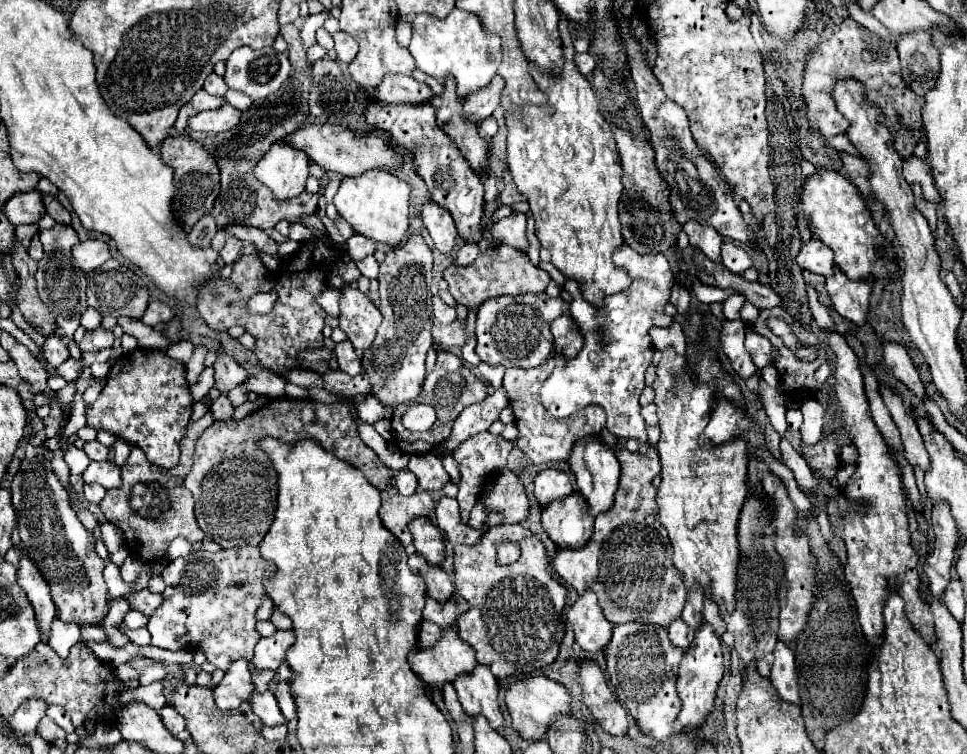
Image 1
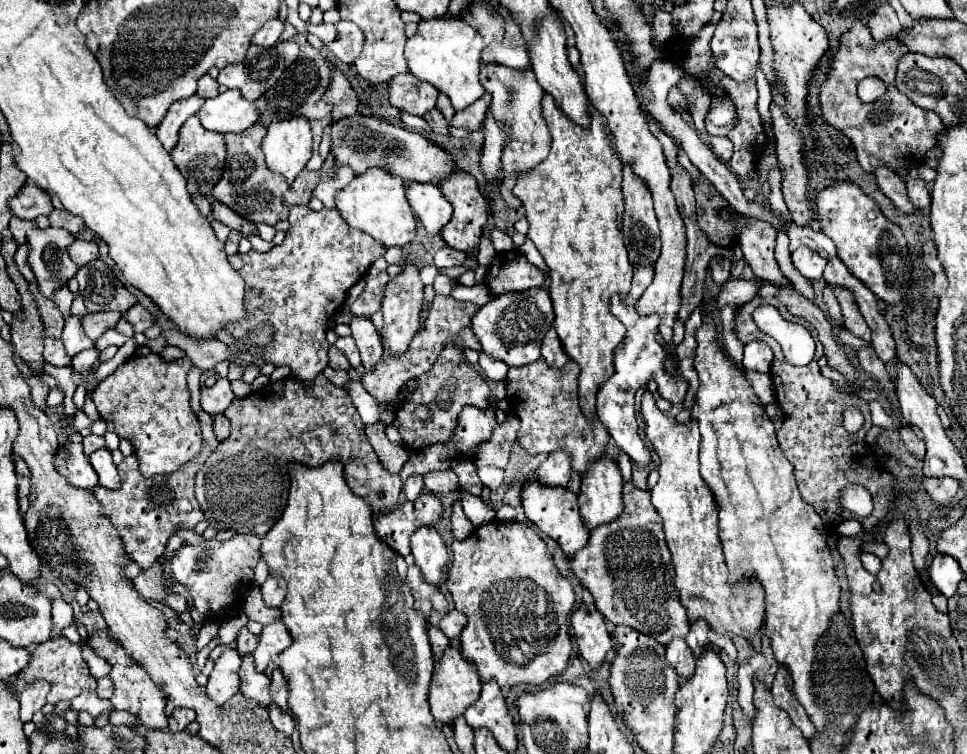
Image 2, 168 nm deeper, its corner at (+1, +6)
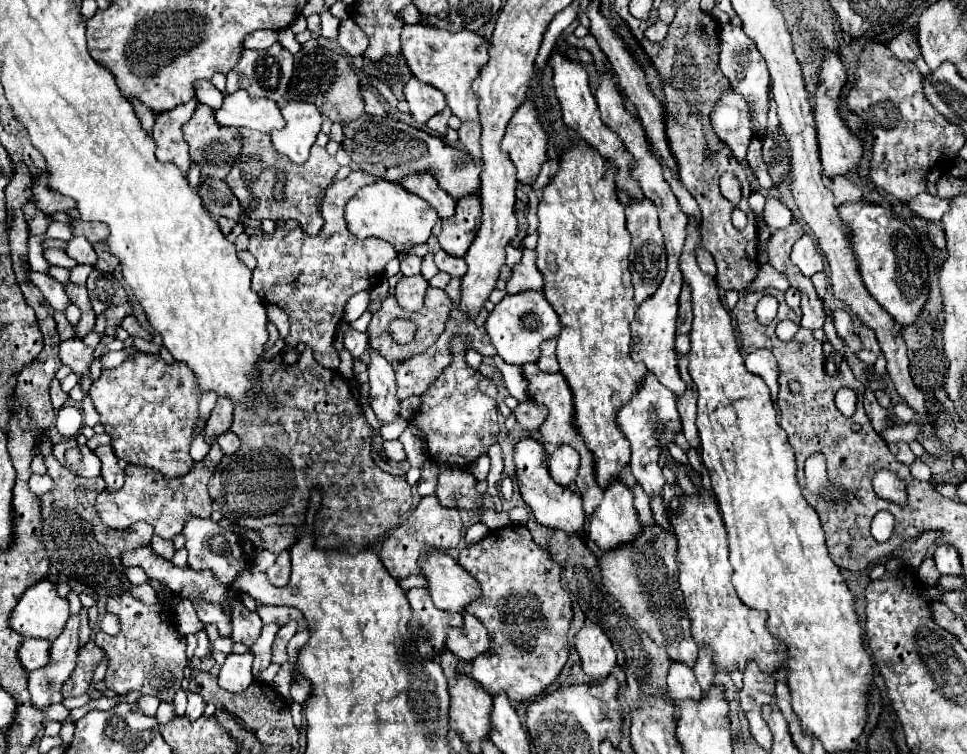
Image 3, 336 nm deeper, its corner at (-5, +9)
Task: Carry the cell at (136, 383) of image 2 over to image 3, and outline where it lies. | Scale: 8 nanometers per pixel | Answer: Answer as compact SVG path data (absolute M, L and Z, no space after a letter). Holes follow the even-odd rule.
M136 353L120 367L102 371L102 377L94 381L90 387L90 397L96 411L100 413L100 423L104 425L104 431L112 437L116 457L132 465L154 469L168 479L178 479L190 473L190 469L196 463L190 457L190 443L194 439L194 429L198 423L200 389L196 385L194 371L188 365L184 363L168 365L158 353Z

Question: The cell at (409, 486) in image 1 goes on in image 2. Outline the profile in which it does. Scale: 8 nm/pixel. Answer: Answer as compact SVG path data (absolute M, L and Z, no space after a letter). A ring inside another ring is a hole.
M410 476L404 484L404 494L408 500L416 500L424 490L424 482L422 482L422 476Z

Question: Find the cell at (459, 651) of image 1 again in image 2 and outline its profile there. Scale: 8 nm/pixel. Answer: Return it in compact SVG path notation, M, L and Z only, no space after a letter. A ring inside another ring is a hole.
M448 648L444 652L444 656L440 660L436 660L434 664L434 676L432 676L432 684L430 684L430 708L432 708L432 716L436 718L436 722L442 724L454 724L454 720L458 716L464 714L464 710L468 706L472 706L478 696L480 696L480 678L476 674L476 668L472 668L472 664L468 664L462 654L454 648Z

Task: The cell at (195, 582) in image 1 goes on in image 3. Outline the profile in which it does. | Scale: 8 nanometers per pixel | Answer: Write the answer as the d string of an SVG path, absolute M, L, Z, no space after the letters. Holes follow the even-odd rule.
M190 517L184 523L182 535L186 537L186 551L188 551L188 565L194 571L212 571L216 581L224 587L230 587L236 575L248 567L248 555L244 553L244 547L238 539L238 535L226 531L218 523L202 517Z

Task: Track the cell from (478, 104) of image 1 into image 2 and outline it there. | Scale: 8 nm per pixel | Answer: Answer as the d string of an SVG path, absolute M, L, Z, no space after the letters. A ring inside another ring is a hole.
M484 94L482 98L478 98L472 106L468 106L462 112L456 112L456 116L452 118L452 126L456 128L466 128L470 132L476 132L486 116L486 110L490 106L490 94Z

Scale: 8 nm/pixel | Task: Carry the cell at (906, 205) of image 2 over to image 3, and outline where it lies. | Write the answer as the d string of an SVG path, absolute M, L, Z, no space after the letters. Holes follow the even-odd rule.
M920 193L916 195L914 199L910 199L906 203L916 215L924 217L924 219L930 219L930 221L940 221L942 215L946 213L948 205L946 205L946 199L940 199L940 197L934 197L930 193Z

